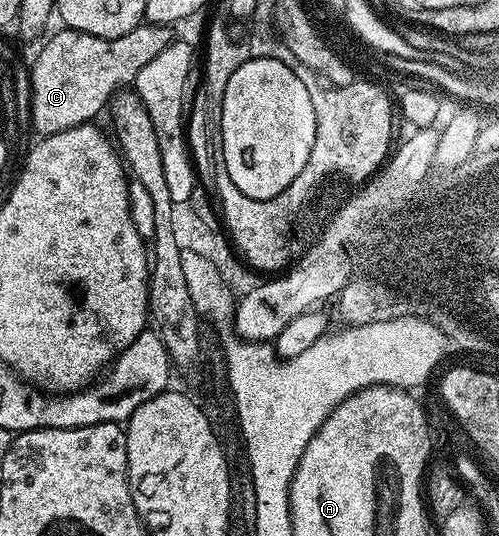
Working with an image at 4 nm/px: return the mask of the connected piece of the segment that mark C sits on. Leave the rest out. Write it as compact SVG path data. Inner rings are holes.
M149 23L112 38L65 27L59 30L43 45L34 65L29 66L30 125L42 137L93 122L111 98L123 87L133 86L138 72L174 40L171 26Z

